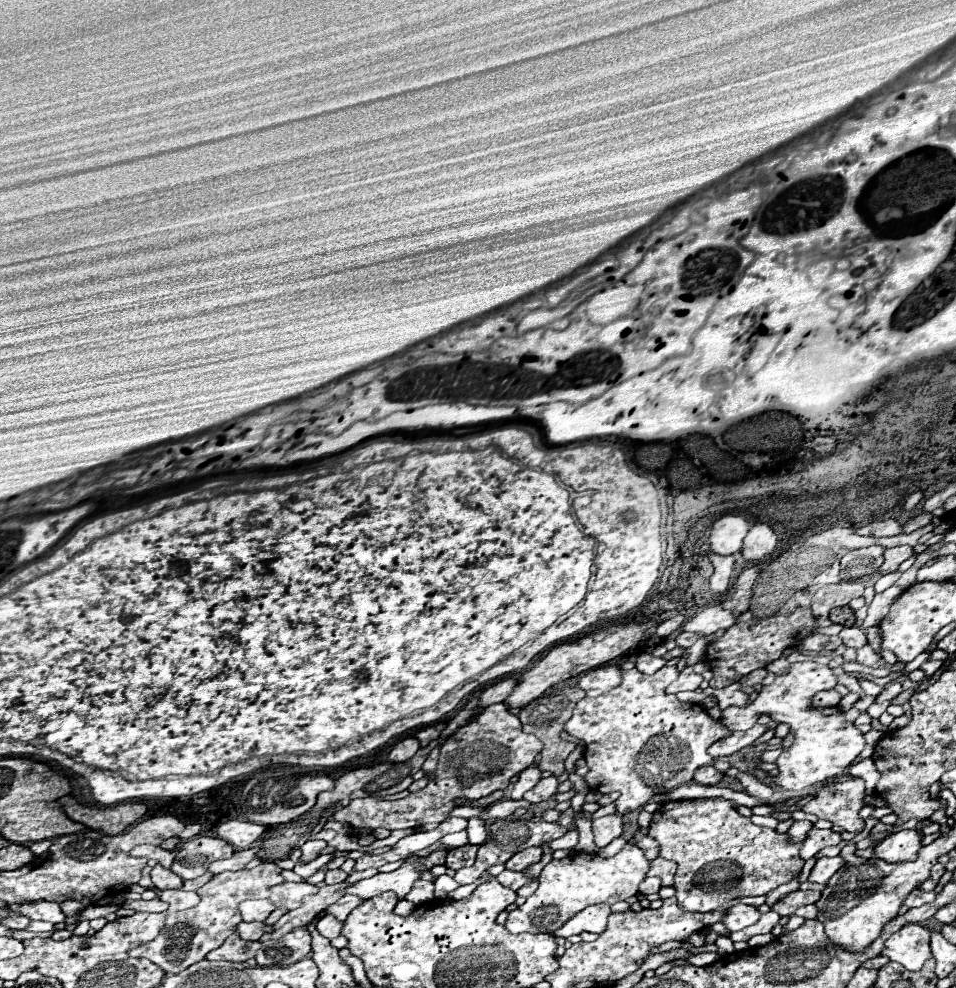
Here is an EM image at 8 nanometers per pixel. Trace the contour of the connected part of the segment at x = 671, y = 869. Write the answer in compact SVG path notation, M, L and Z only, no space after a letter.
M662 857L652 861L652 867L648 871L648 875L656 875L662 879L662 885L674 885L674 873L676 873L676 865L674 861L666 861Z

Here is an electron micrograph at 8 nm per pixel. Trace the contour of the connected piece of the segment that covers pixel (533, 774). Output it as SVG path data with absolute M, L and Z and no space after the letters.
M538 761L530 767L526 767L520 775L518 775L518 781L514 783L514 789L510 793L510 799L522 799L522 795L532 789L536 785L536 781L542 777L542 771L538 769Z

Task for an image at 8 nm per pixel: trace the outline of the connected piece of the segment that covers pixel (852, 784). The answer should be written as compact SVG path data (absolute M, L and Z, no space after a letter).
M850 779L822 787L814 799L802 807L802 811L814 813L818 819L828 819L844 831L860 833L864 829L864 819L860 819L858 811L864 807L864 797L864 781Z

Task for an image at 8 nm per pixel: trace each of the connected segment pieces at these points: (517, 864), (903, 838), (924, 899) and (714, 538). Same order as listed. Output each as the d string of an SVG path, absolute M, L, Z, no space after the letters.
M530 847L530 849L518 851L514 857L510 857L510 859L506 861L506 869L524 871L526 867L538 863L540 859L542 859L542 847Z
M902 829L888 835L882 843L876 845L876 857L896 863L896 861L914 861L922 847L922 837L918 831Z
M914 889L914 891L906 897L904 905L908 905L908 907L920 907L920 905L924 905L924 903L932 903L932 901L934 901L934 897L936 897L936 893L934 893L934 891Z
M724 515L714 521L710 531L710 547L718 555L732 555L742 549L742 541L750 531L750 523L740 515Z

